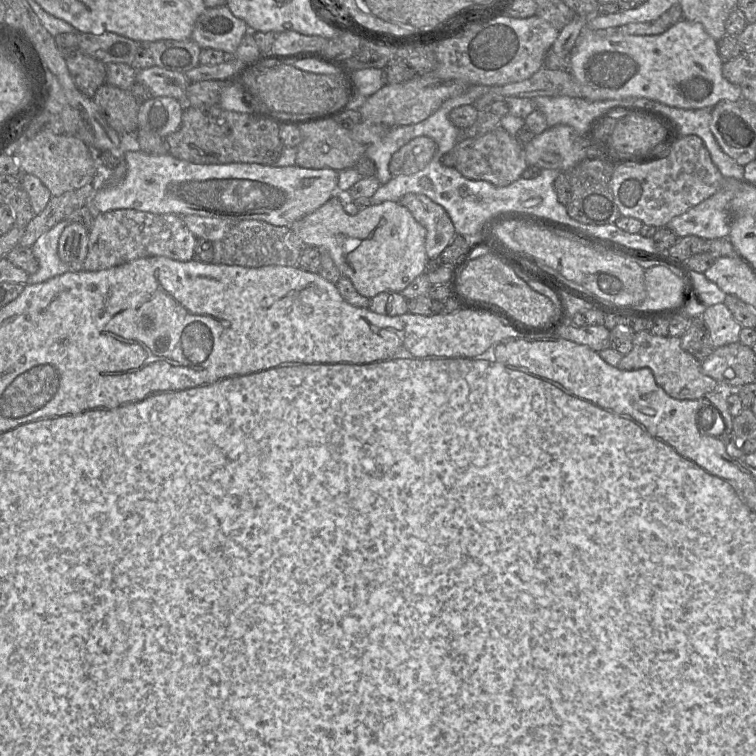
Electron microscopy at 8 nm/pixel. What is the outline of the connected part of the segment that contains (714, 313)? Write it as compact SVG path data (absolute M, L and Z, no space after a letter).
M725 303L708 306L703 312L703 319L716 348L740 341L742 326L734 319Z

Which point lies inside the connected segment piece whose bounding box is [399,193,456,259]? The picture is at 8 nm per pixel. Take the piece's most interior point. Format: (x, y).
(440, 230)

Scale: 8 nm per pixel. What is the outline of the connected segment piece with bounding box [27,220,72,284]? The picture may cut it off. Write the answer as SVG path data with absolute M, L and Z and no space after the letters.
M62 220L49 231L42 234L31 246L39 263L38 270L29 275L27 284L45 282L55 276L71 271L69 264L64 263L58 256L58 242L61 233L70 221Z

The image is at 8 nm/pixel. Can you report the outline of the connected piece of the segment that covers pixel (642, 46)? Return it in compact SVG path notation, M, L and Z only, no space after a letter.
M682 19L681 21L671 26L664 33L658 35L630 35L619 32L617 28L592 30L586 26L576 41L576 46L570 56L568 70L581 84L582 98L585 99L602 101L610 99L624 99L628 97L642 97L658 101L671 107L682 109L712 109L721 100L737 101L742 98L740 86L729 82L723 76L722 65L723 62L718 53L717 41L705 31L701 23Z

